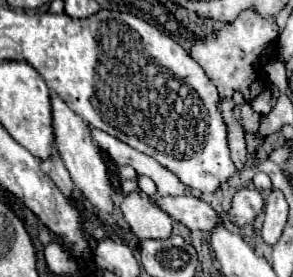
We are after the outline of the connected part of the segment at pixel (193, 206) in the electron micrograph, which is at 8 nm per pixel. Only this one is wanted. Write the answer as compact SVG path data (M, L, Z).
M192 195L156 197L154 201L174 221L186 225L190 231L210 231L214 229L214 221L224 221L224 215L220 215L210 203Z

